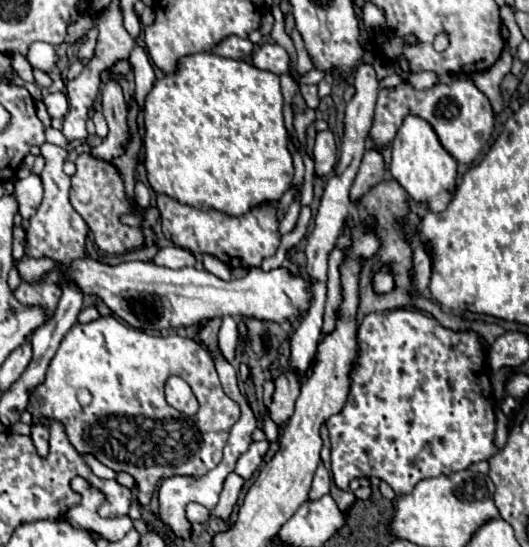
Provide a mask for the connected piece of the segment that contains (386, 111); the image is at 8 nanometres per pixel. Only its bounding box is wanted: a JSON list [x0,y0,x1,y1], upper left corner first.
[370,78,494,164]

